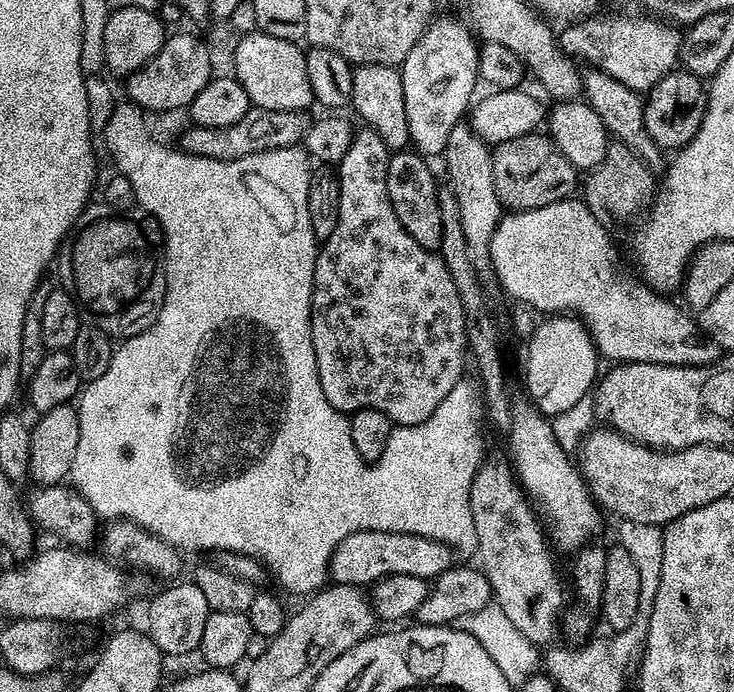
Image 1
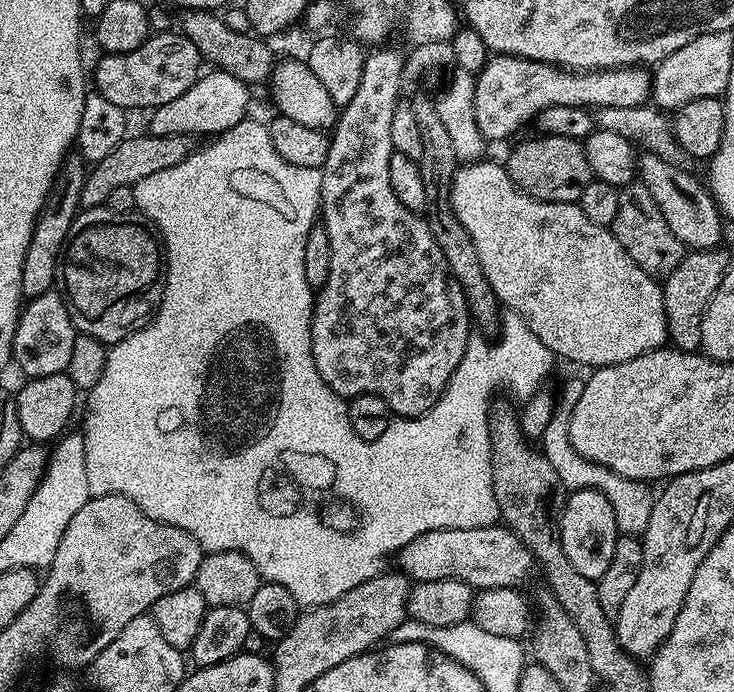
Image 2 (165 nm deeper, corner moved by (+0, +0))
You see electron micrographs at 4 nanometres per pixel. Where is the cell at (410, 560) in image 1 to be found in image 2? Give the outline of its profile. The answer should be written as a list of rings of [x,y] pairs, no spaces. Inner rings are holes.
[[[499,523],[485,528],[470,530],[430,530],[414,542],[402,546],[398,553],[399,571],[409,581],[434,582],[442,578],[454,578],[458,582],[466,582],[474,590],[485,588],[519,589],[520,583],[534,572],[534,561],[530,550],[512,532],[511,528]]]

